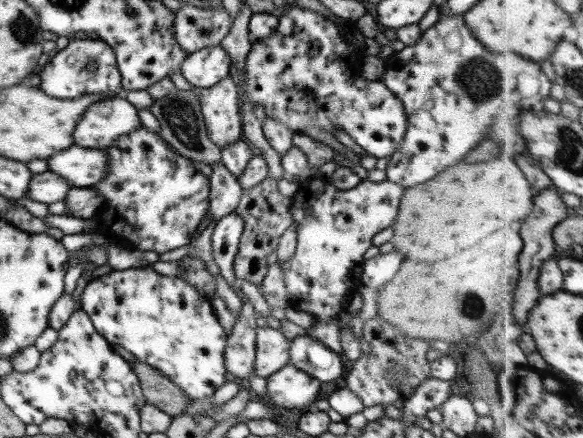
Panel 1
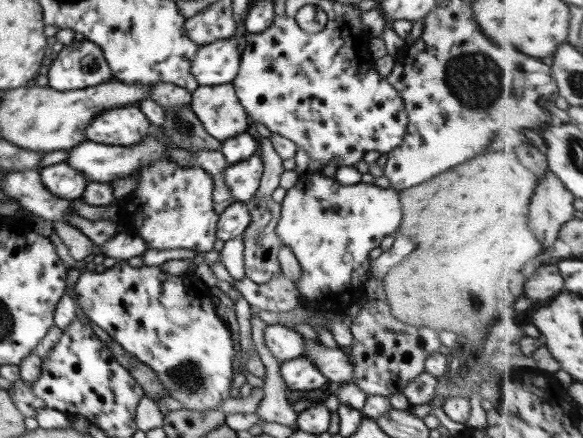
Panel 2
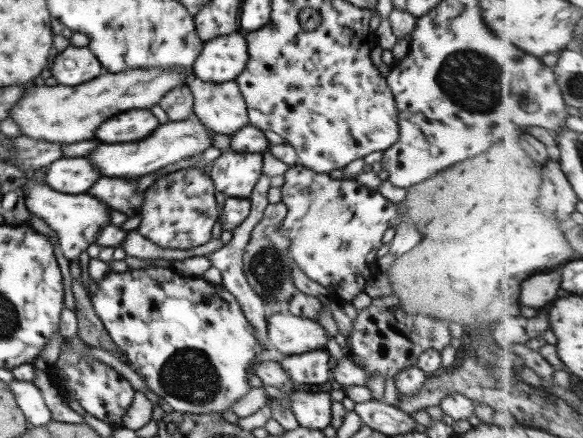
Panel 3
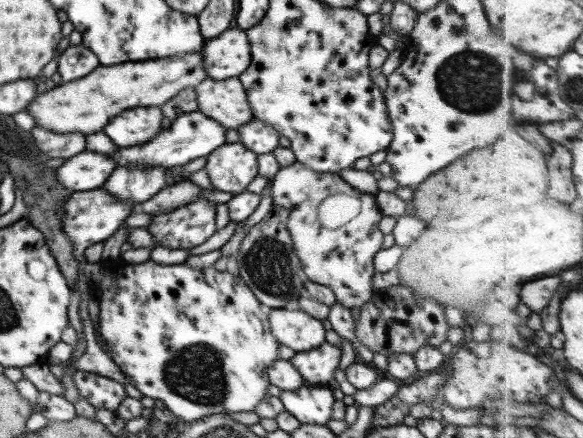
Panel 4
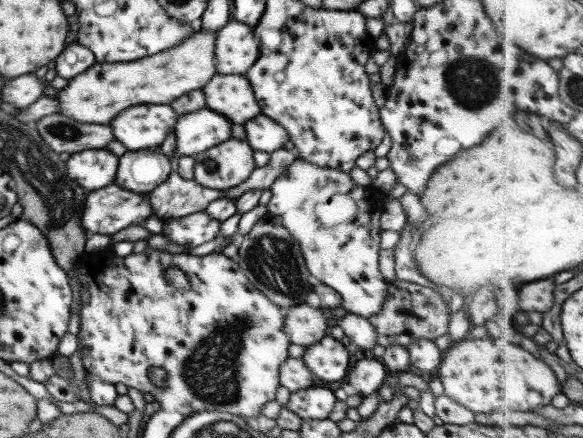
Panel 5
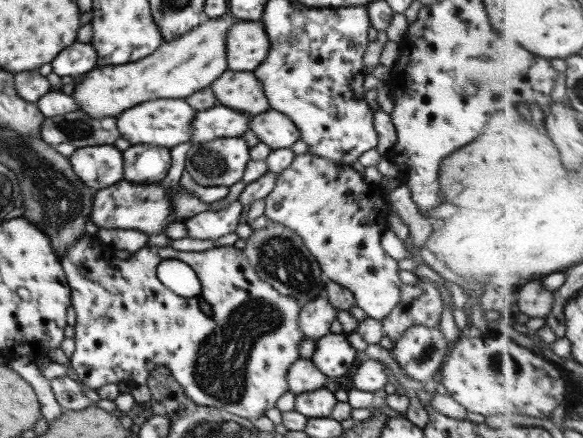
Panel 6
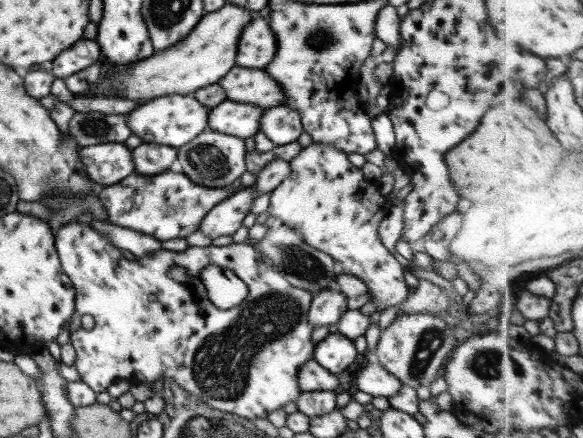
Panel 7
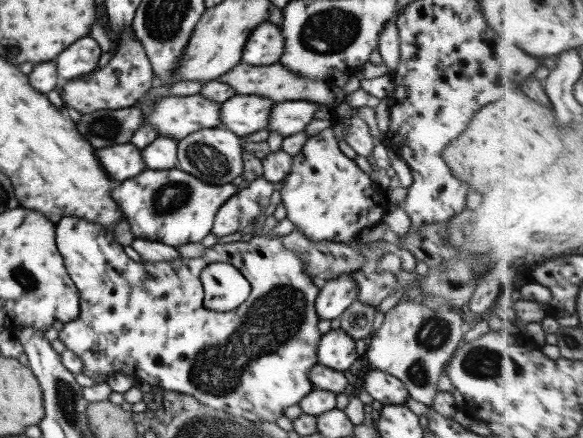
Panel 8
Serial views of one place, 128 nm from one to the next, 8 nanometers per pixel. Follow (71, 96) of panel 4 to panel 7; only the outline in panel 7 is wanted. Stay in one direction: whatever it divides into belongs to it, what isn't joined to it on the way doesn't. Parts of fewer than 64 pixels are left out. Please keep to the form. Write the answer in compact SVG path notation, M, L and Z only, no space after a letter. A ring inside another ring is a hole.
M226 2L213 12L204 13L197 24L180 41L162 51L155 51L151 56L129 65L129 70L123 69L117 81L109 88L114 98L147 102L157 97L180 94L189 95L199 88L215 84L235 65L237 39L241 29L256 16L245 8L233 6Z

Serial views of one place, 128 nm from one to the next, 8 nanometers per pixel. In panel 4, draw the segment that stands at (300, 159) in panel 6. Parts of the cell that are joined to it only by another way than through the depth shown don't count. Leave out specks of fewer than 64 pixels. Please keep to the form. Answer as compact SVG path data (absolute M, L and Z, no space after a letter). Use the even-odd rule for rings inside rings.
M295 162L290 166L280 167L275 174L272 179L271 197L273 206L287 208L286 230L302 273L310 281L330 288L335 301L341 306L349 310L353 307L360 309L372 298L372 278L375 272L372 260L382 245L383 235L379 231L378 222L384 214L378 207L376 196L352 188L336 173L313 172L310 168Z

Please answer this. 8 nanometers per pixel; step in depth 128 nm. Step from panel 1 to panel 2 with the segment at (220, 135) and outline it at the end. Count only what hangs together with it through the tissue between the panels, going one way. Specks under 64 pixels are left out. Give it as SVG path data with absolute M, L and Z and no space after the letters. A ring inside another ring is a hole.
M231 83L197 86L190 93L189 105L205 132L216 141L233 138L251 128Z

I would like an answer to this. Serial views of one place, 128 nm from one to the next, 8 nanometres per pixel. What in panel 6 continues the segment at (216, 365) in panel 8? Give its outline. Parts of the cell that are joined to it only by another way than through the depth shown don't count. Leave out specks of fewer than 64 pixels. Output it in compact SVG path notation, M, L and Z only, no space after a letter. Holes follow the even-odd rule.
M84 233L77 243L65 250L59 262L69 284L70 306L75 312L74 349L68 358L69 364L90 389L118 382L145 385L149 372L161 364L171 372L183 394L197 406L213 406L249 421L263 416L288 390L287 369L300 358L298 344L304 338L297 328L299 308L293 298L280 296L267 282L259 280L243 256L243 250L229 245L185 252L170 246L146 244L130 253L130 257L118 259L101 242ZM169 259L180 260L194 270L200 282L197 296L176 296L159 282L156 266Z

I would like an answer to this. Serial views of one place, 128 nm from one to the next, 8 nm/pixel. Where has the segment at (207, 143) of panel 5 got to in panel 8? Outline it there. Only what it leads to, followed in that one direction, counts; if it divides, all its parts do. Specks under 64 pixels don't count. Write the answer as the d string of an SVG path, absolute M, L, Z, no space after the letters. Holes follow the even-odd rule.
M237 94L219 105L220 126L238 137L268 128L273 102L251 94Z

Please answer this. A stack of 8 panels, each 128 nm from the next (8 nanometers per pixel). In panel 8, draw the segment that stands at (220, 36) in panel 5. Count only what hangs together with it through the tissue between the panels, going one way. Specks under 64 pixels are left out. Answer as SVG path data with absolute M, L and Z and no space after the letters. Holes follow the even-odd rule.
M268 20L259 23L243 45L241 63L251 66L269 66L278 62L283 52L280 28Z

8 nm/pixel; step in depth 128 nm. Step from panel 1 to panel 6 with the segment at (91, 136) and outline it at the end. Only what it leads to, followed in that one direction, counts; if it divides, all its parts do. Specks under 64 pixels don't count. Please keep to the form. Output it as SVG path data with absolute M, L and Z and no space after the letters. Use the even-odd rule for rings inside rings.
M155 99L141 102L129 110L123 110L116 120L117 132L129 144L155 145L170 149L181 142L189 142L191 121L195 110L184 99Z

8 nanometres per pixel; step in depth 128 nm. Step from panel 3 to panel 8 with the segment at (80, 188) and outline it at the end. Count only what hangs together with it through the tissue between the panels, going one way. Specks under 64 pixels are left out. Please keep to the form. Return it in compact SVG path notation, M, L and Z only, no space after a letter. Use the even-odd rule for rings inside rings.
M130 142L96 148L95 158L105 175L116 183L133 178L145 170L140 150Z

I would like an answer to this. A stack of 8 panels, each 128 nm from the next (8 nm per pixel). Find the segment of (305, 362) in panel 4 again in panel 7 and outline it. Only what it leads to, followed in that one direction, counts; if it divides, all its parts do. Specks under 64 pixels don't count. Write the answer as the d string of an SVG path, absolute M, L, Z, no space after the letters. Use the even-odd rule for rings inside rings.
M329 333L325 338L314 345L313 360L319 365L340 376L347 366L355 360L357 352L353 341L341 333Z

